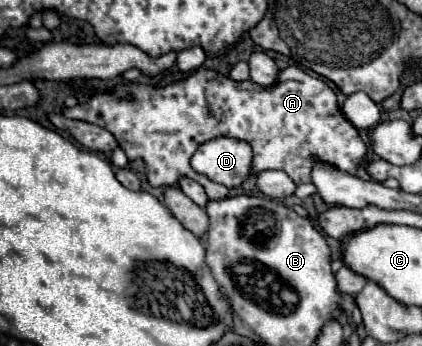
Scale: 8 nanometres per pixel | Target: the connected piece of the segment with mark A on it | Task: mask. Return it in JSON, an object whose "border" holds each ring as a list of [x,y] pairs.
{"border":[[[197,69],[185,79],[163,87],[119,83],[95,93],[85,103],[67,107],[63,115],[111,131],[129,161],[145,161],[145,175],[151,187],[177,185],[177,179],[187,175],[205,187],[209,199],[223,199],[225,187],[199,175],[191,167],[191,157],[199,145],[215,137],[247,141],[255,151],[255,167],[259,171],[281,169],[297,185],[311,183],[311,169],[317,161],[357,175],[367,155],[367,145],[341,113],[335,91],[325,81],[309,75],[305,75],[305,81],[281,81],[267,89],[241,89],[241,85],[217,71]]]}

